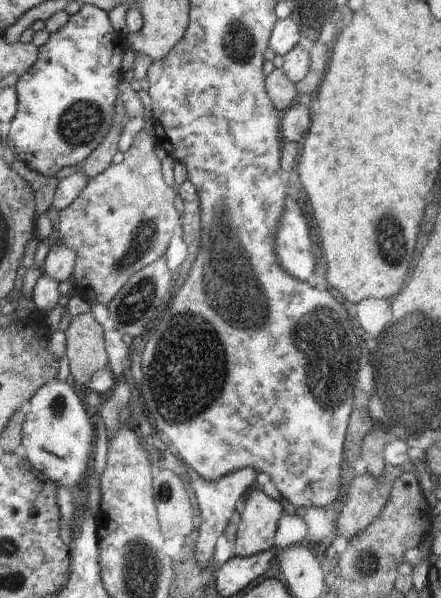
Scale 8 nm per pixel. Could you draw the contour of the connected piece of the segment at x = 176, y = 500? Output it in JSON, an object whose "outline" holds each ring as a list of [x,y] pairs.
{"outline":[[[156,467],[152,495],[163,534],[167,538],[191,534],[193,508],[179,477],[169,469]]]}

